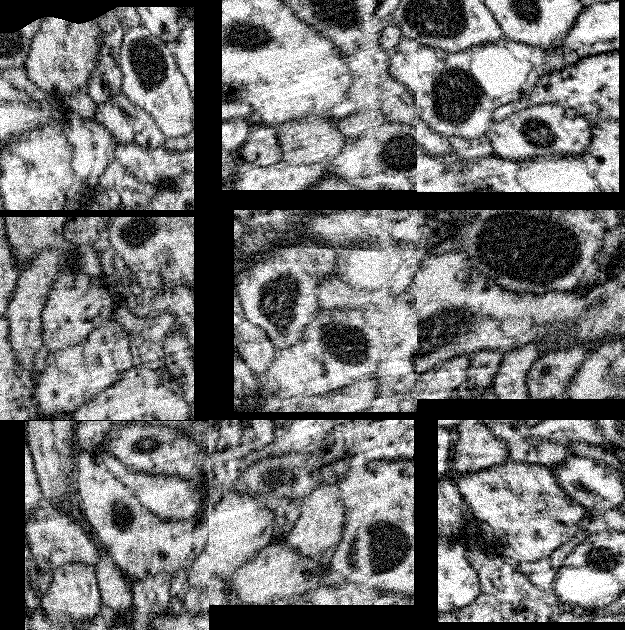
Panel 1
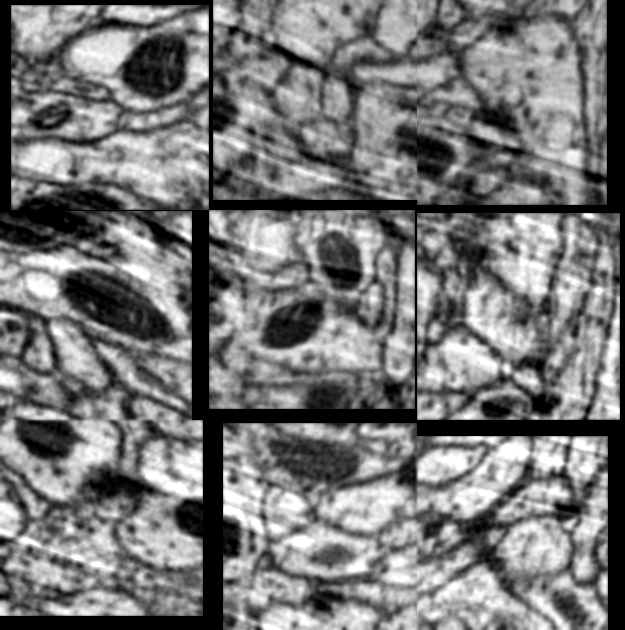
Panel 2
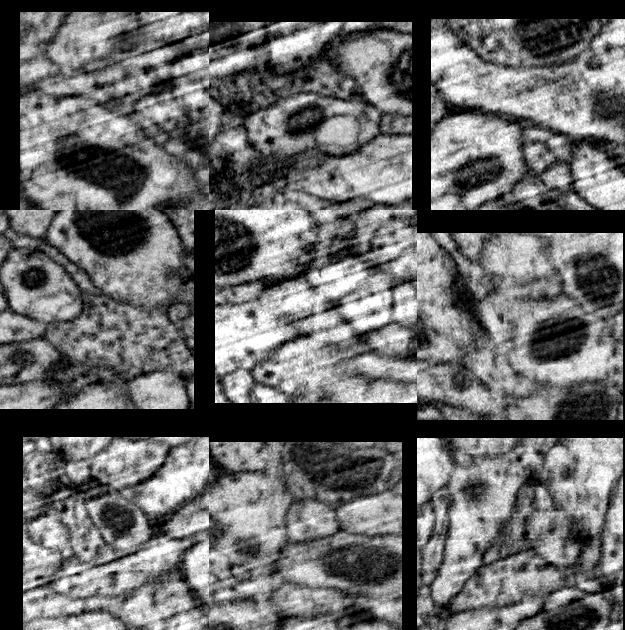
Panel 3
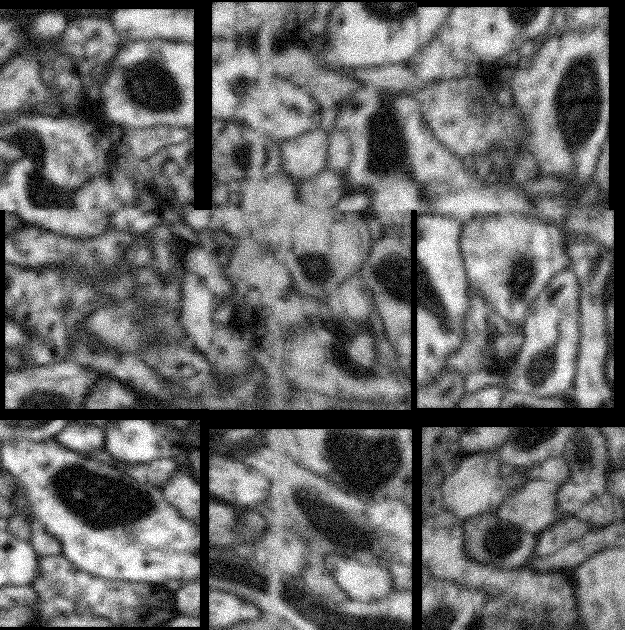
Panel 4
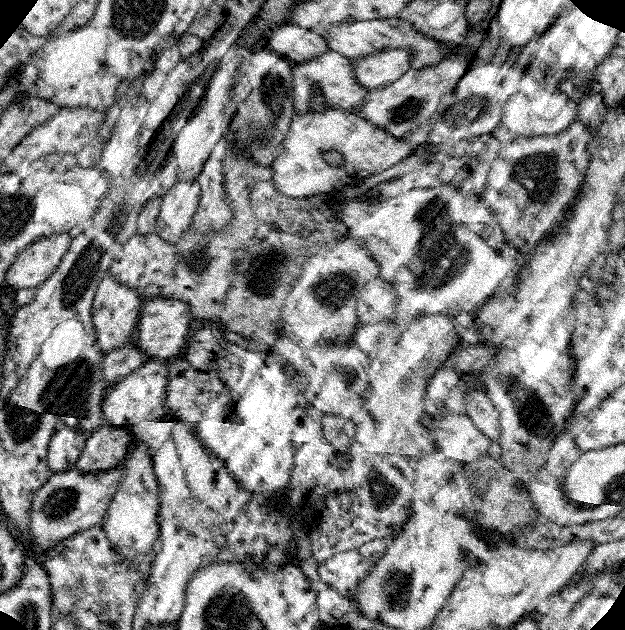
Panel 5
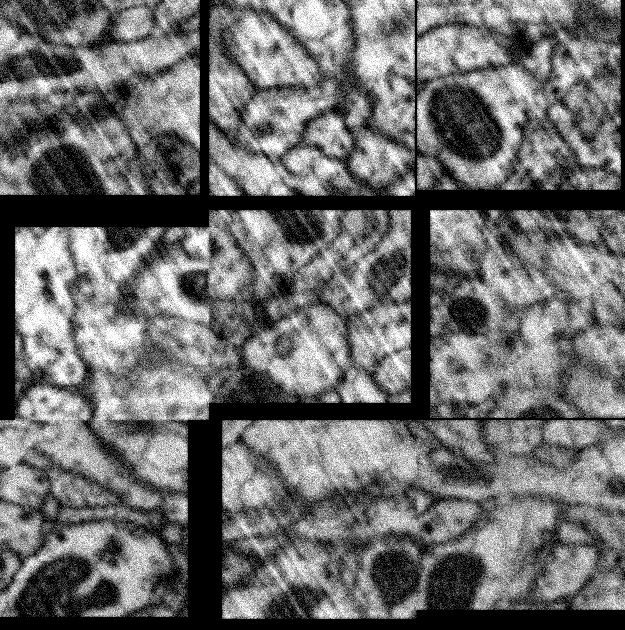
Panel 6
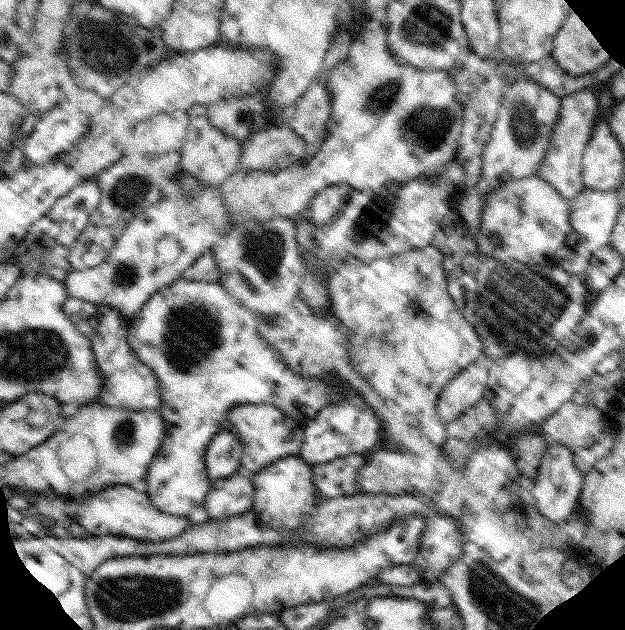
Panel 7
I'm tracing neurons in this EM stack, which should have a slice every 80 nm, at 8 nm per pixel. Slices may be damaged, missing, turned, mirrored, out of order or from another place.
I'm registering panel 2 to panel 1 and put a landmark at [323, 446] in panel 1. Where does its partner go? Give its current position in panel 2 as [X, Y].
[287, 447]

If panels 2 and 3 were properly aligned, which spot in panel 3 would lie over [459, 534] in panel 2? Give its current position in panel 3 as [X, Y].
[150, 535]

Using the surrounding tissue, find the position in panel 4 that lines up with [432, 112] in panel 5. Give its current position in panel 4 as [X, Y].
[527, 401]

